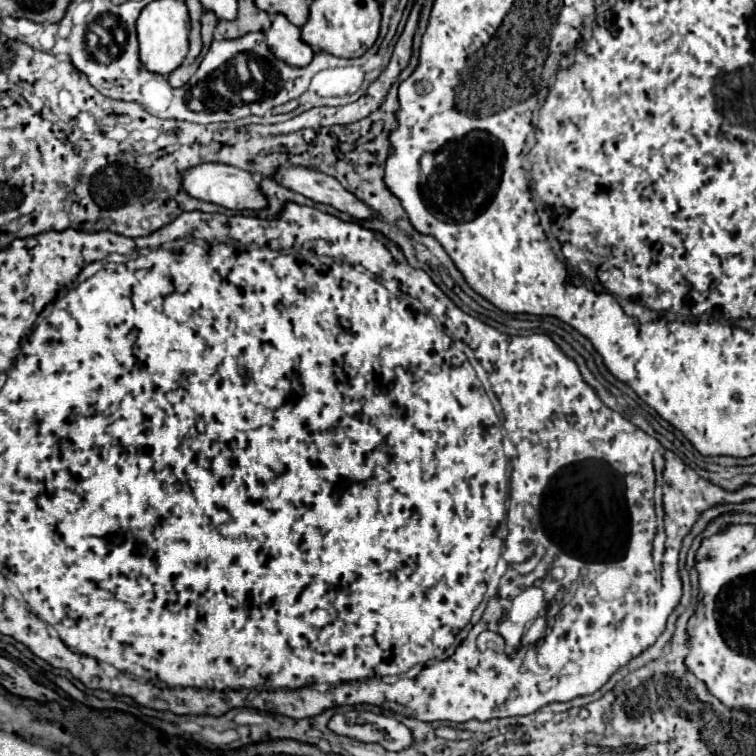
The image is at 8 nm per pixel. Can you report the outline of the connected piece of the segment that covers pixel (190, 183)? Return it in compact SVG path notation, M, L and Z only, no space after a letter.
M204 163L204 165L184 169L182 187L190 197L210 201L226 209L238 209L238 211L240 209L264 209L268 205L254 175L242 169L236 169L232 165L224 165L224 163Z

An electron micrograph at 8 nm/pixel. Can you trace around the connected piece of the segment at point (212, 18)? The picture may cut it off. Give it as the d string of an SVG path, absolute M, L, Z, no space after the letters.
M206 11L202 15L202 41L204 41L204 49L210 47L210 41L212 41L212 33L218 25L218 17L212 13L212 11Z

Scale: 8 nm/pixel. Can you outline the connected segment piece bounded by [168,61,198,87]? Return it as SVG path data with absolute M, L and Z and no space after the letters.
M198 61L192 63L192 65L180 65L178 69L174 69L174 71L170 73L170 77L168 77L170 85L172 85L172 87L182 87L182 85L186 85L188 79L196 73L196 69L198 69Z

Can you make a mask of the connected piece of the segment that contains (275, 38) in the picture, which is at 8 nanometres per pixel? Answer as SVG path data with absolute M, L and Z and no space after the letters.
M284 15L272 19L272 27L266 31L266 43L278 59L294 67L306 67L314 57L312 47L300 39L300 29Z

